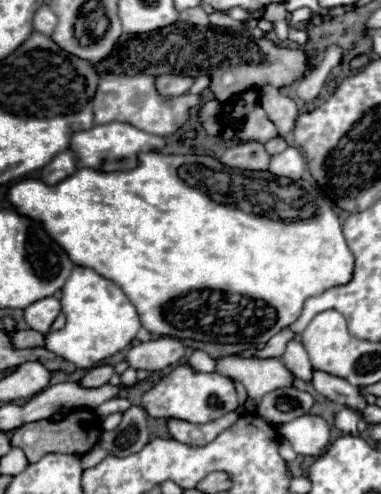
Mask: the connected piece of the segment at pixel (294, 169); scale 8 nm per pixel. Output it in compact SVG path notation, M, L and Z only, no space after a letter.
M289 146L285 152L277 154L271 158L271 166L269 172L277 174L277 176L285 176L285 178L301 178L305 170L305 158L301 156L301 152L293 146Z

